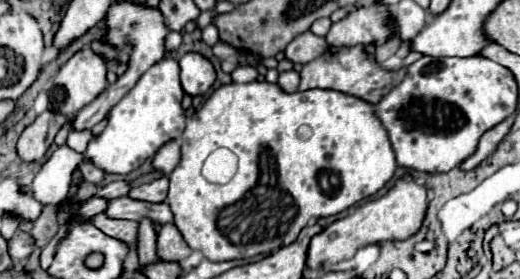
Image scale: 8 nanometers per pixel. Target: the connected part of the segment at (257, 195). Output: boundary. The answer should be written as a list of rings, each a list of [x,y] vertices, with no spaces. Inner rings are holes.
[[[269,81],[235,83],[235,91],[231,85],[215,89],[205,105],[187,121],[181,141],[183,157],[169,175],[171,185],[165,201],[187,245],[201,251],[209,261],[249,259],[291,245],[311,219],[337,215],[361,199],[375,195],[393,177],[397,167],[387,129],[375,117],[375,105],[335,89],[285,93],[277,83]],[[299,125],[309,125],[313,137],[307,141],[299,139]],[[217,147],[227,147],[239,157],[239,171],[227,185],[215,185],[201,177],[203,161]]]

